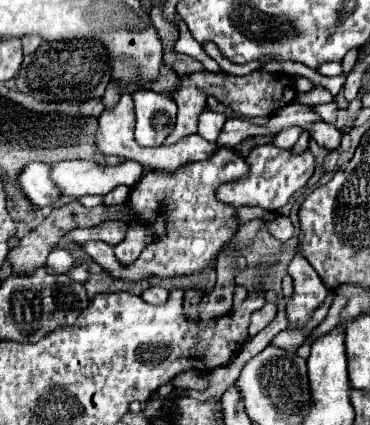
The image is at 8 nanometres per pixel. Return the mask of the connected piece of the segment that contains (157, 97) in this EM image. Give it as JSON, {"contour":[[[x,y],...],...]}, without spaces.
{"contour":[[[138,90],[134,94],[136,108],[136,142],[140,146],[160,146],[176,124],[176,104],[154,90]]]}

